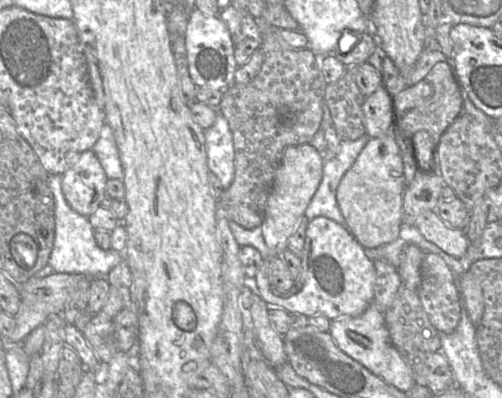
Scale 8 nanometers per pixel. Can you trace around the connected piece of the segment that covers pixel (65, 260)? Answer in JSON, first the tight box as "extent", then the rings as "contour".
{"extent":[48,174,125,277],"contour":[[[49,174],[48,185],[55,201],[55,239],[48,265],[56,273],[84,274],[89,277],[106,277],[125,259],[124,252],[114,249],[103,250],[96,243],[94,229],[88,217],[74,211],[68,204],[62,190],[62,175]]]}

